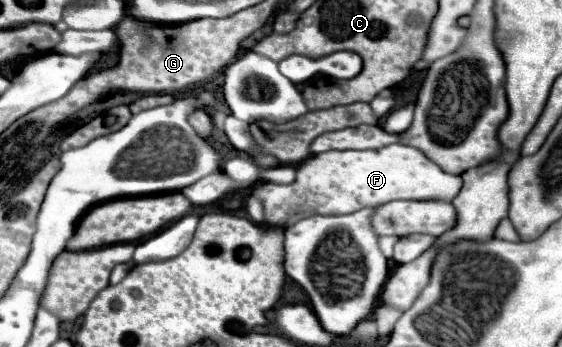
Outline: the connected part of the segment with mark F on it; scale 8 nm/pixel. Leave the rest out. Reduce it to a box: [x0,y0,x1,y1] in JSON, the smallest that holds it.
[252,144,462,228]

